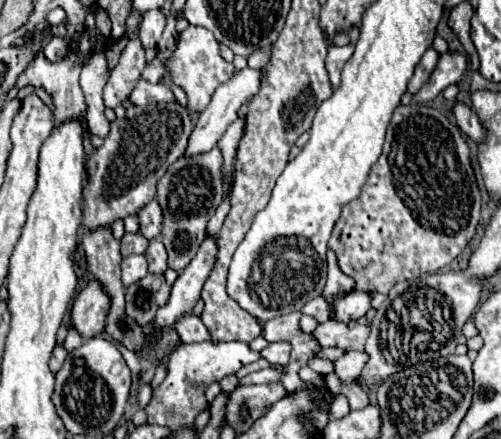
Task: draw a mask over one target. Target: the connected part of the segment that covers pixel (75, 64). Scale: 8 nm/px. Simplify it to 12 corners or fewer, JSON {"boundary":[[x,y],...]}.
{"boundary":[[43,51],[18,76],[16,88],[42,88],[54,98],[56,122],[84,120],[82,64]]}

